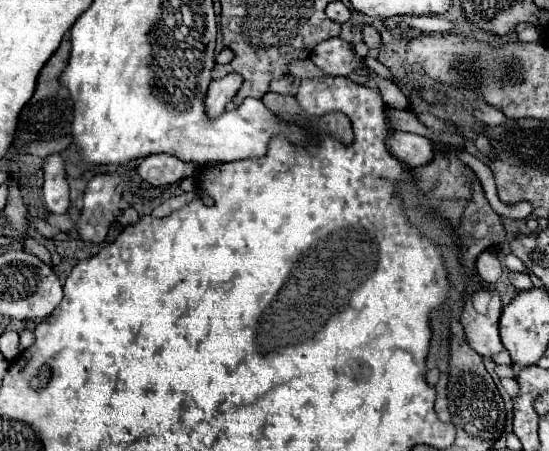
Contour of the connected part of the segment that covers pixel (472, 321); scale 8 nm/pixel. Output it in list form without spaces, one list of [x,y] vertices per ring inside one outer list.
[[[478,291],[464,303],[460,323],[466,341],[478,355],[492,357],[504,349],[498,335],[498,321],[502,315],[502,301],[498,291]]]

